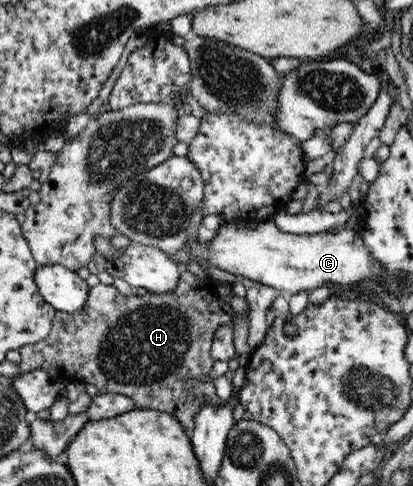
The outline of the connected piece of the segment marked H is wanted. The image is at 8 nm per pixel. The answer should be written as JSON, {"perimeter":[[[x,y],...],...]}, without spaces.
{"perimeter":[[[182,270],[180,273],[179,281],[177,282],[174,290],[155,293],[148,292],[142,296],[139,295],[124,295],[114,285],[106,285],[99,283],[89,288],[86,304],[83,309],[76,312],[62,312],[56,311],[53,318],[53,325],[49,335],[40,342],[32,343],[26,346],[22,346],[19,349],[21,356],[20,362],[18,362],[19,369],[22,373],[43,370],[46,371],[55,380],[60,382],[66,381],[81,381],[85,384],[94,384],[100,394],[120,394],[130,397],[134,404],[137,404],[139,408],[154,409],[165,413],[174,415],[174,418],[178,419],[178,422],[182,424],[185,430],[192,430],[195,427],[195,416],[198,414],[198,410],[203,403],[206,403],[206,399],[203,402],[202,398],[194,397],[191,395],[190,378],[200,376],[201,374],[212,375],[212,365],[214,361],[210,358],[211,344],[213,341],[213,332],[220,325],[232,325],[233,318],[238,315],[249,316],[249,304],[245,297],[237,297],[232,291],[232,285],[230,283],[218,281],[213,279],[209,275],[204,278],[195,277],[190,271]]]}

